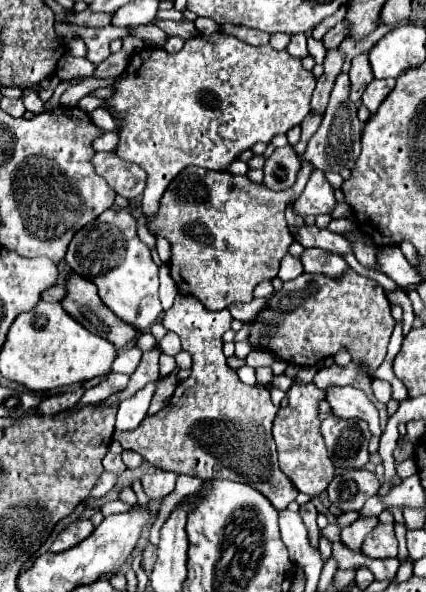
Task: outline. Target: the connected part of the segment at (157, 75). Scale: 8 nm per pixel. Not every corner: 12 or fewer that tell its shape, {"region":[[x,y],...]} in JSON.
{"region":[[222,31],[144,47],[110,87],[116,155],[158,211],[310,113],[286,49]]}

